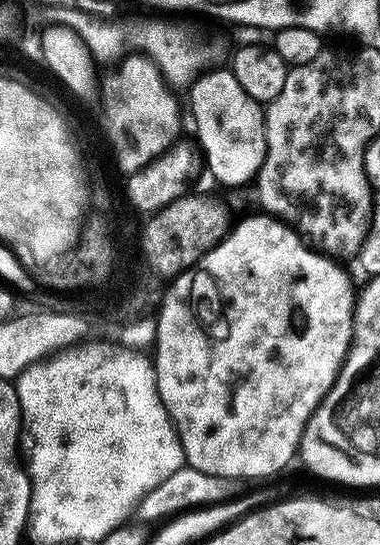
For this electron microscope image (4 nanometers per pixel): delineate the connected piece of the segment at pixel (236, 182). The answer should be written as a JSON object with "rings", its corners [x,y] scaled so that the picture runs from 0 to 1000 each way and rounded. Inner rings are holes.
{"rings":[[[603,128],[532,132],[495,161],[495,172],[511,235],[521,240],[516,264],[555,319],[605,345],[626,345],[655,330],[661,336],[700,288],[700,207],[692,193],[645,169],[642,158],[621,150],[616,134]]]}

